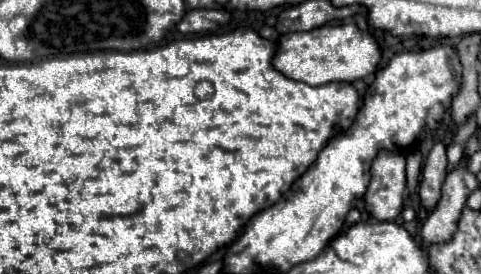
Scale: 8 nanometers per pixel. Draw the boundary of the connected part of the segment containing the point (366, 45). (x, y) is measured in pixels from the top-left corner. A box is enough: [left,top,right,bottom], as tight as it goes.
[274,23,382,85]

